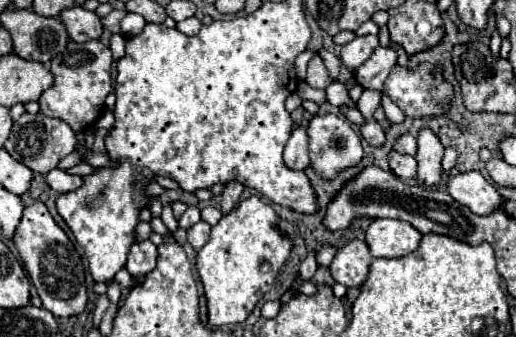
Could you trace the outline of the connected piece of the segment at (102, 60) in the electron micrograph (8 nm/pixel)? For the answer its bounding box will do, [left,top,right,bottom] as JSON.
[38,41,112,131]

